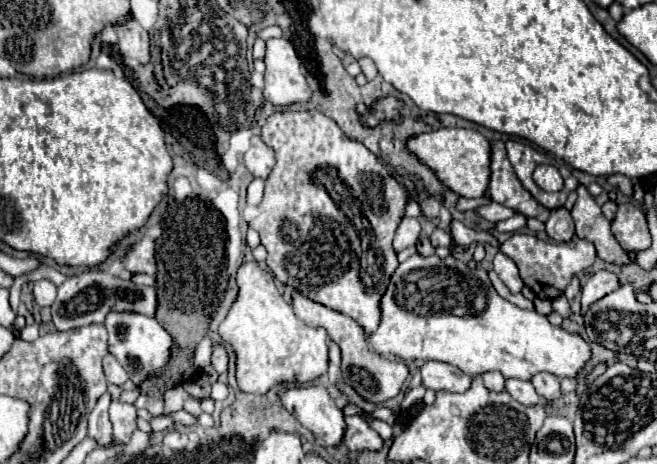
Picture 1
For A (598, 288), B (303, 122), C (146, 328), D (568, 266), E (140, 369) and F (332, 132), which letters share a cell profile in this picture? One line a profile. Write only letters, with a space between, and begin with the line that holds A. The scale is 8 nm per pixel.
A
B F
C E
D

